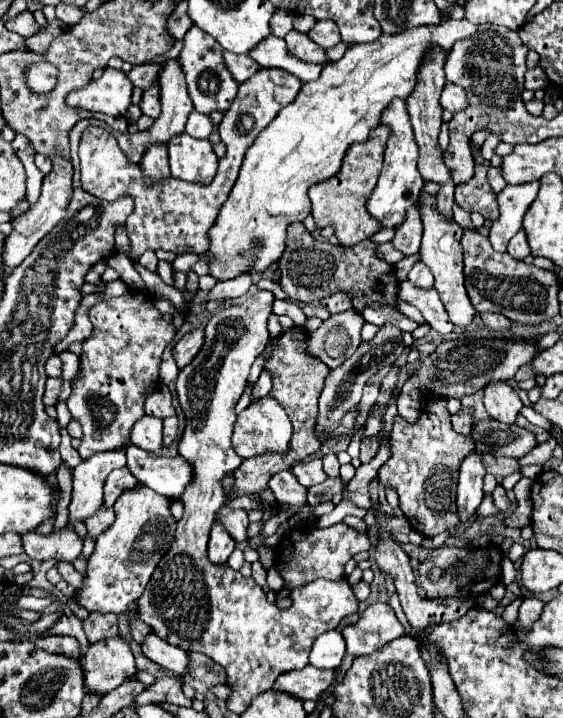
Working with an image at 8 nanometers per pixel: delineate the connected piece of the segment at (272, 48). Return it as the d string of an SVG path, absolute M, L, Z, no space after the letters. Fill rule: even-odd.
M269 35L267 39L263 39L263 43L259 43L259 47L255 47L255 51L251 51L249 57L255 59L259 63L259 67L285 69L285 71L293 73L295 77L299 77L303 83L319 79L321 69L323 69L321 65L305 63L305 61L297 59L295 55L291 55L285 39L275 37L275 35Z

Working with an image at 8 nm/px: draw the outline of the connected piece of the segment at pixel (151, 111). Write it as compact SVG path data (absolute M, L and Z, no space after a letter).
M157 85L151 87L151 89L147 89L147 91L143 93L143 99L141 99L139 107L141 107L141 111L143 111L145 115L149 115L149 117L153 117L153 119L157 119L157 117L161 115L161 105L159 105L159 87L157 87Z

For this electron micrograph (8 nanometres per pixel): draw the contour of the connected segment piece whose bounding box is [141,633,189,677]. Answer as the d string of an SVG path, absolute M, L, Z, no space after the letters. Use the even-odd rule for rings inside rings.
M151 633L143 641L141 649L143 649L143 655L149 657L151 661L155 661L159 667L169 669L181 677L189 675L189 653L183 651L181 647L171 645L165 639L159 639L157 635Z

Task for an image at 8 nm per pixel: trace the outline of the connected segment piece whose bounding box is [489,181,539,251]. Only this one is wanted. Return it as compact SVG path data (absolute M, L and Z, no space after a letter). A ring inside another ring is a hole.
M539 181L523 183L523 185L507 185L499 195L499 219L493 221L489 241L495 251L505 251L509 239L521 229L523 215L527 207L535 201L539 193Z

